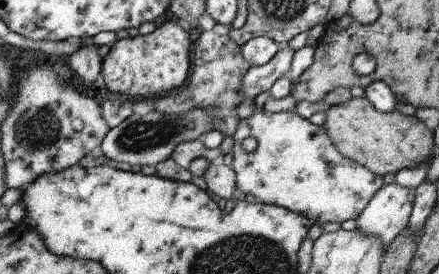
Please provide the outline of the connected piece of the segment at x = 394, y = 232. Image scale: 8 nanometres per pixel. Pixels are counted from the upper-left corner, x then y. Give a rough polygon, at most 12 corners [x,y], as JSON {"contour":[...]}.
{"contour":[[383,184],[355,219],[386,251],[409,225],[414,188]]}

